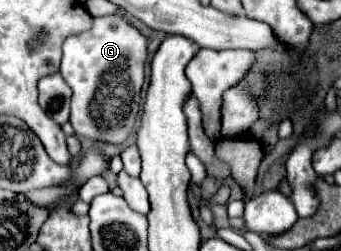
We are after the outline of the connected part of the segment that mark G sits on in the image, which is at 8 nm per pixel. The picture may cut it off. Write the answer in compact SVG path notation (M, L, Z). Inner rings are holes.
M118 16L94 18L90 30L66 38L60 72L74 92L70 122L76 136L116 146L128 144L140 122L140 92L148 58L146 46L148 40Z

